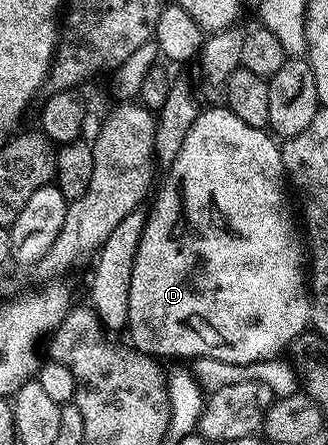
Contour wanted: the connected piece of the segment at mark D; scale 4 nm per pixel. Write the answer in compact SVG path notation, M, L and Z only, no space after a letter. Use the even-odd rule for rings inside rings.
M218 104L210 110L208 107L202 109L195 124L191 124L187 140L183 140L183 148L179 148L179 156L175 156L168 170L169 175L166 176L165 183L157 194L157 203L154 204L153 211L151 209L148 211L143 236L139 240L139 248L135 252L131 268L127 334L133 337L131 339L133 349L160 356L162 359L177 357L194 360L213 357L215 360L229 361L237 365L267 361L288 351L291 343L306 333L310 325L311 290L307 285L307 250L303 245L298 223L297 226L293 223L289 202L285 199L287 175L285 165L281 162L281 148L274 135L259 128L251 128L251 124L243 124L243 120L239 120L239 116L235 116L235 112L231 112L224 105Z

